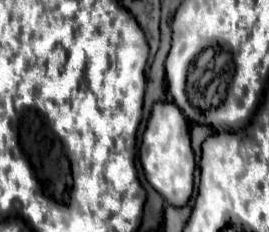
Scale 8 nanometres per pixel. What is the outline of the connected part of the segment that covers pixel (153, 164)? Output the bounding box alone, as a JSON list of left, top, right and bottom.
[139,101,195,207]

